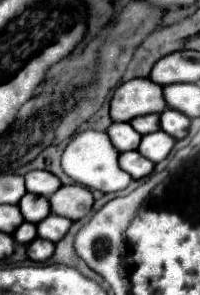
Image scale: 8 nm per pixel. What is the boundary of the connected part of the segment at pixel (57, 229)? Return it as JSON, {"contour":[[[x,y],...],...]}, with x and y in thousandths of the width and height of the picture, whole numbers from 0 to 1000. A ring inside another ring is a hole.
{"contour":[[[250,722],[220,749],[200,749],[200,756],[180,763],[180,776],[190,776],[190,803],[200,803],[200,810],[240,810],[240,817],[260,817],[260,824],[290,824],[290,817],[340,790],[350,763],[360,763],[350,742]]]}

